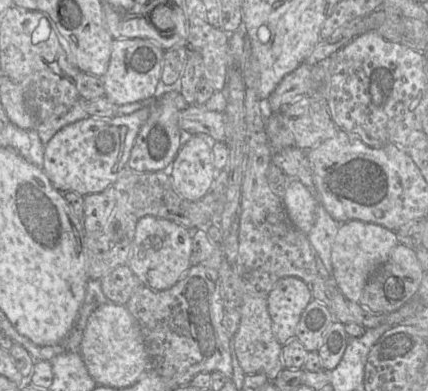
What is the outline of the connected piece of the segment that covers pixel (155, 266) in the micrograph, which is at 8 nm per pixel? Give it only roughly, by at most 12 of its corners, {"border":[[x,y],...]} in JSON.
{"border":[[151,215],[127,266],[154,291],[190,268],[192,231]]}

